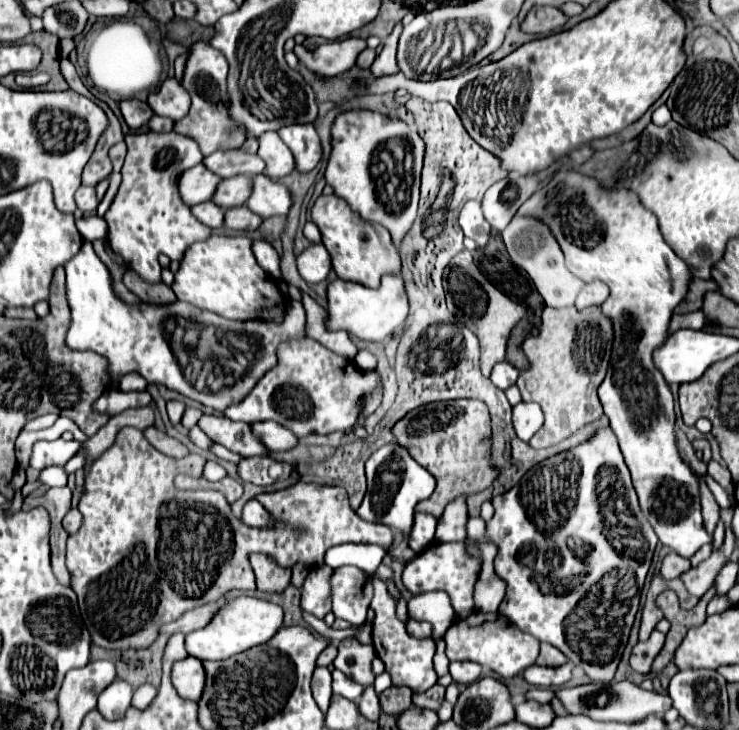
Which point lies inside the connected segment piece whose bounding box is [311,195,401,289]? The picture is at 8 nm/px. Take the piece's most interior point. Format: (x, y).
(360, 254)

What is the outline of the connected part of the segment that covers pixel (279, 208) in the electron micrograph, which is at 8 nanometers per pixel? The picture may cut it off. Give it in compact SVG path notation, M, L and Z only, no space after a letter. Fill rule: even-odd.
M259 173L253 177L251 195L245 205L261 217L271 217L271 215L285 217L291 207L291 193L287 191L285 185L275 183L267 179L263 173Z

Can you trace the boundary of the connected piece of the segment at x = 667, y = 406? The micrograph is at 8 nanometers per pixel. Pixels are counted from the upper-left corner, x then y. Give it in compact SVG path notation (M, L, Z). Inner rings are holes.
M575 169L557 171L549 183L545 183L519 207L517 215L535 217L551 229L553 237L557 239L565 255L565 265L573 275L577 275L583 281L601 279L603 283L609 285L611 295L603 303L603 313L613 321L615 341L613 341L613 353L607 377L599 387L599 399L605 415L609 417L611 429L619 439L645 519L651 523L653 531L657 533L663 545L667 545L681 557L689 559L701 545L713 539L711 535L707 535L701 519L701 507L699 507L701 477L695 477L695 473L691 473L691 467L681 459L677 449L671 389L651 361L651 353L655 351L655 347L659 347L667 339L667 327L673 309L687 293L687 285L691 281L689 267L665 243L657 227L657 217L647 207L643 207L637 193L625 187L607 189L599 185L595 177L583 175Z

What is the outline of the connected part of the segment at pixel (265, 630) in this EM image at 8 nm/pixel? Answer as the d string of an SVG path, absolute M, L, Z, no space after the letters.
M239 595L219 607L219 611L211 617L209 625L185 635L185 649L189 655L201 661L221 661L223 657L231 657L235 653L241 653L243 649L251 649L253 645L269 641L269 637L273 637L281 625L283 609L279 605L249 595Z

